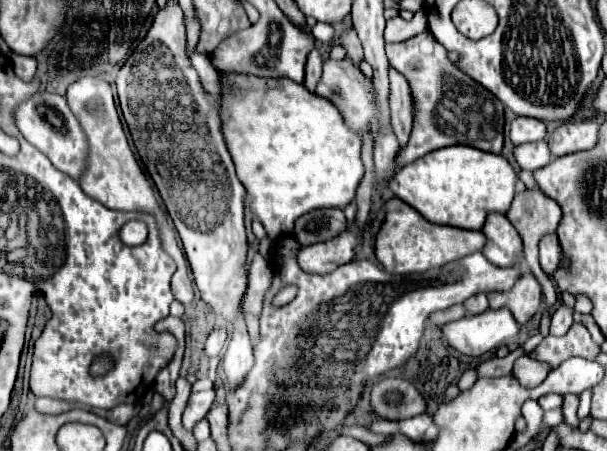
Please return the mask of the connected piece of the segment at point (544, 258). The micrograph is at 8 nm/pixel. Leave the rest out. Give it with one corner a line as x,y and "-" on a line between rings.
547,234
543,240
539,240
539,260
543,272
553,274
555,266
559,264
559,240
555,234

